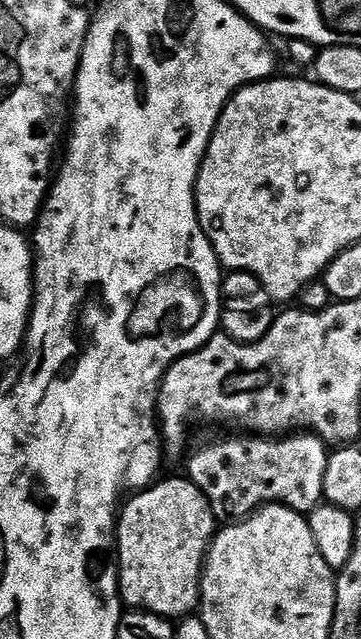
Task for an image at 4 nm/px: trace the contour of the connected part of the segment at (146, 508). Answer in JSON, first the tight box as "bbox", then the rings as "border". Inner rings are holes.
{"bbox":[117,477,217,616],"border":[[[190,477],[165,478],[126,499],[117,518],[117,562],[122,567],[122,585],[131,594],[135,593],[136,600],[144,602],[142,605],[146,609],[168,616],[187,616],[201,602],[207,551],[210,550],[217,533],[217,510],[211,499]]]}

